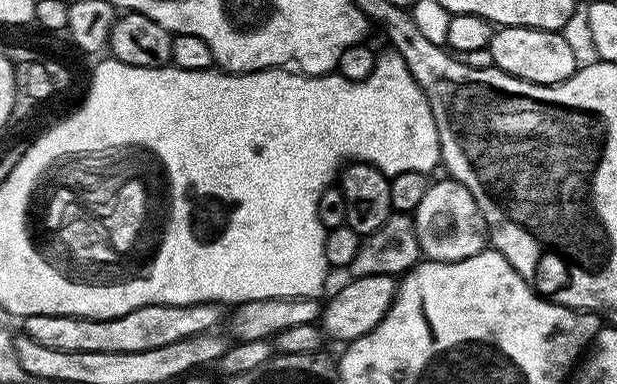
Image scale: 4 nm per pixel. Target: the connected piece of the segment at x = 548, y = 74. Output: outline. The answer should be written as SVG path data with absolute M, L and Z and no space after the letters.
M526 26L500 27L488 44L493 57L493 66L519 80L544 86L559 84L579 69L577 54L565 36L556 30L536 30Z

